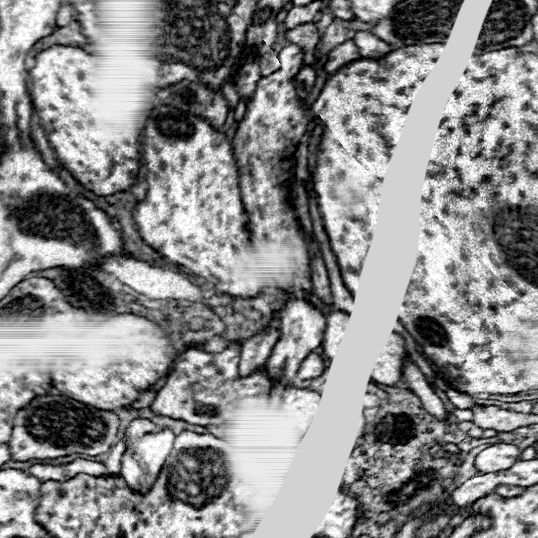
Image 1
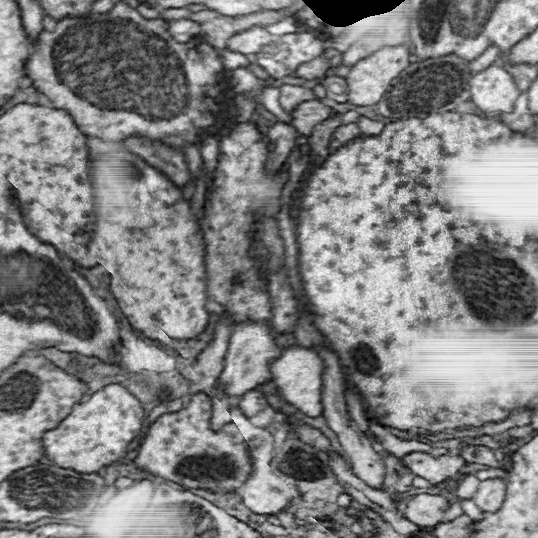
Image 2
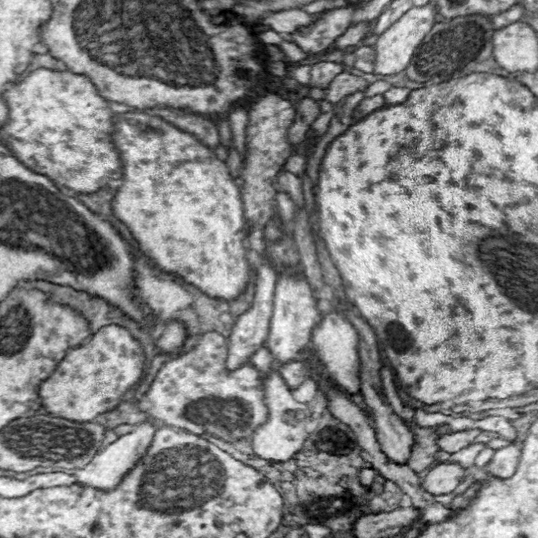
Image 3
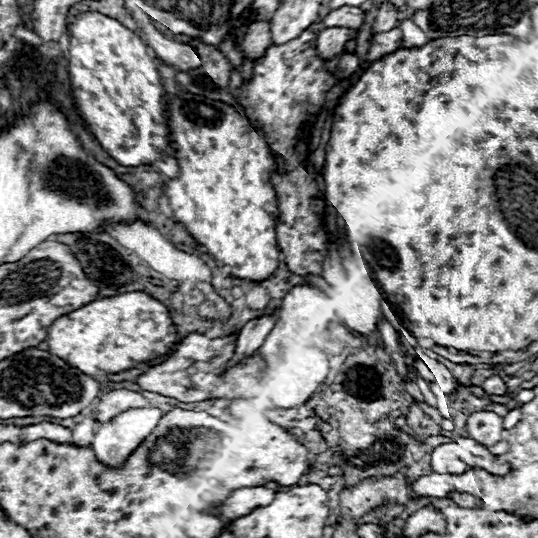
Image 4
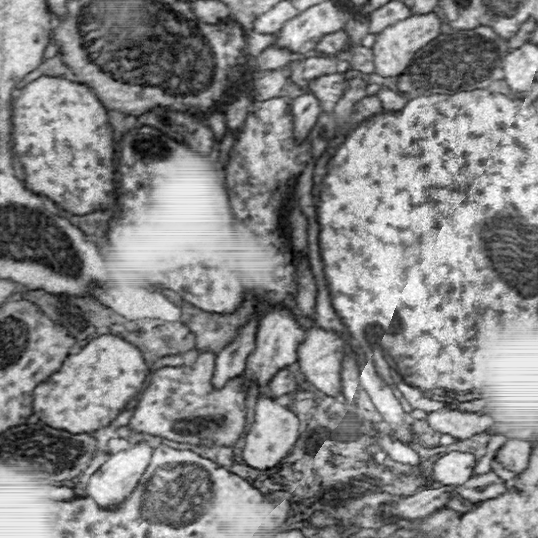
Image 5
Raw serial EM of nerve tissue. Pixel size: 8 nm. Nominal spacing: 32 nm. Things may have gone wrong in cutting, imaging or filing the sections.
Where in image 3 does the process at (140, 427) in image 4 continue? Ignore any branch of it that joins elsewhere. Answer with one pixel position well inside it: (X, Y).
(106, 471)

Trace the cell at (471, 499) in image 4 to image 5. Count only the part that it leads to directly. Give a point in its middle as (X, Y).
(457, 503)

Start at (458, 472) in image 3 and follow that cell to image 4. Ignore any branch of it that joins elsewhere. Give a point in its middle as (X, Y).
(452, 458)

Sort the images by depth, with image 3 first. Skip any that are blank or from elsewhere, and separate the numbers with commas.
3, 2, 5, 1, 4

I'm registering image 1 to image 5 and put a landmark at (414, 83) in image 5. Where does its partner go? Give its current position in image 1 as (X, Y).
(402, 31)

